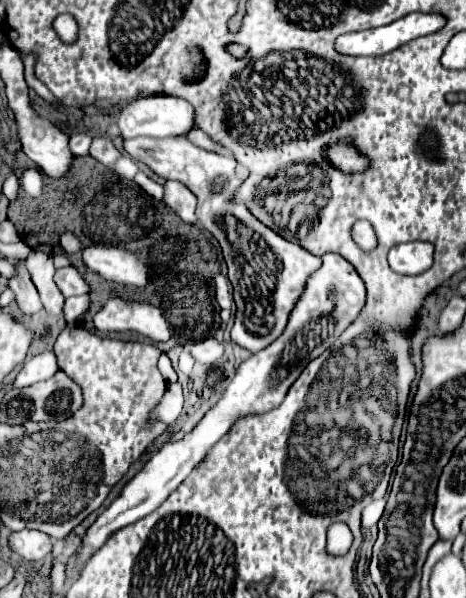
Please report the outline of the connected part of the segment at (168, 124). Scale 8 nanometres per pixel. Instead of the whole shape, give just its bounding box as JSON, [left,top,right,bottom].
[117,96,195,138]

